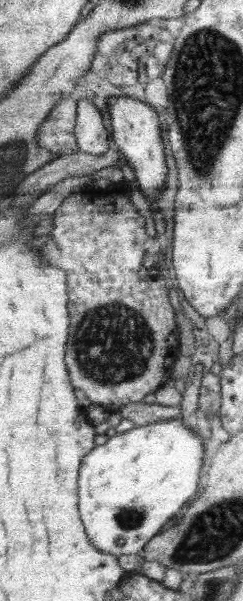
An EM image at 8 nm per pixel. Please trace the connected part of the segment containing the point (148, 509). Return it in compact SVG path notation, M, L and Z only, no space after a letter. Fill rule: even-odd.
M181 419L164 420L163 422L150 424L149 426L136 426L129 432L119 433L109 438L104 445L97 445L97 448L84 458L84 465L82 466L80 476L80 509L89 536L96 543L96 546L107 554L114 554L117 557L123 556L123 554L141 554L149 542L165 528L165 524L185 506L185 500L189 502L193 498L193 494L197 492L197 488L199 488L199 472L201 472L201 466L203 466L203 454L205 454L203 442L185 428L185 423Z

